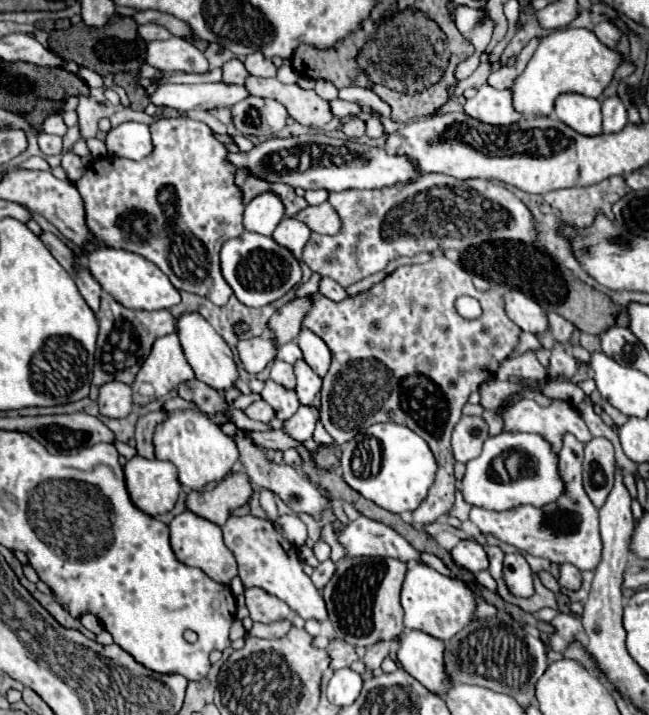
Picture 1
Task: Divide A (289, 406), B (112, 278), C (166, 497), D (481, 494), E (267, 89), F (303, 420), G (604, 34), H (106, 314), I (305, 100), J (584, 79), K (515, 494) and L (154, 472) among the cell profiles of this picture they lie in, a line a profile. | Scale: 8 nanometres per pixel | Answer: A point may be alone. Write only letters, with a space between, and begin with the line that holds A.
A
B
C L
D K
E I
F
G
H
J

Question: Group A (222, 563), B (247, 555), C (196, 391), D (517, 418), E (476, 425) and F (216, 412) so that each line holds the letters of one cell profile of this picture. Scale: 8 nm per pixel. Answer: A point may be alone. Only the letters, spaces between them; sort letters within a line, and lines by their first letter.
A
B
C F
D
E

